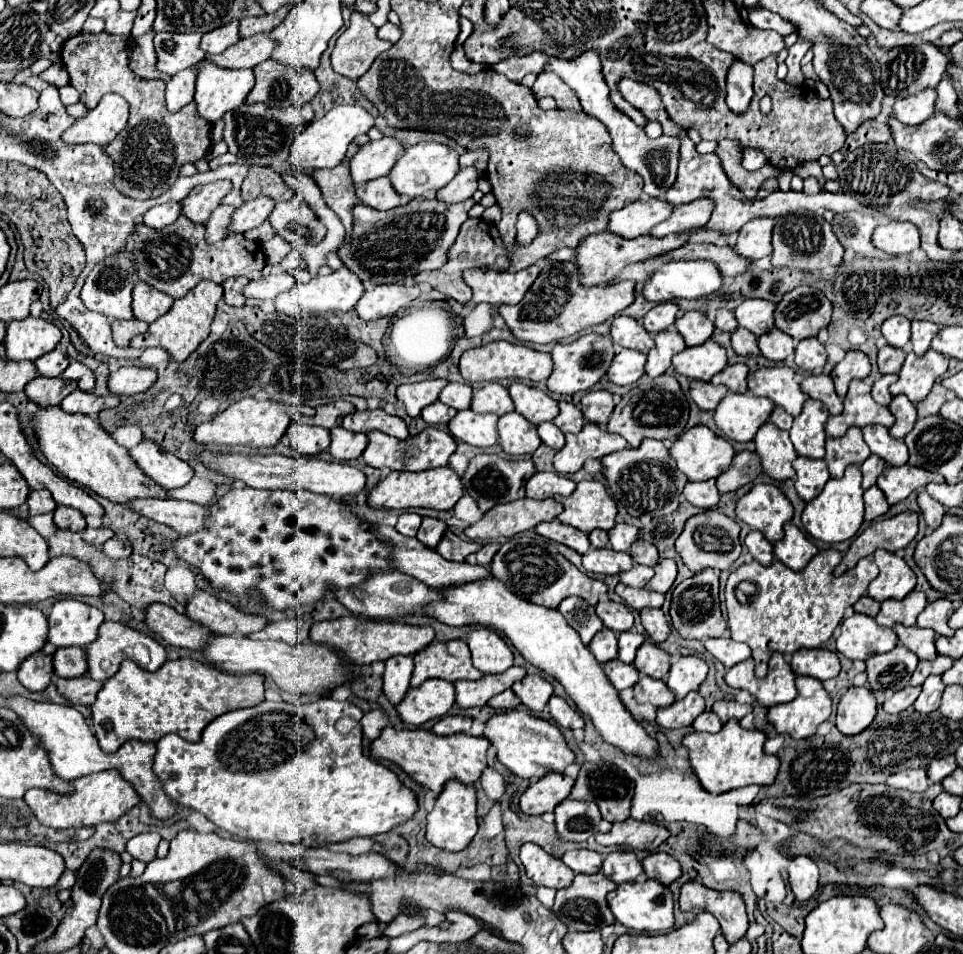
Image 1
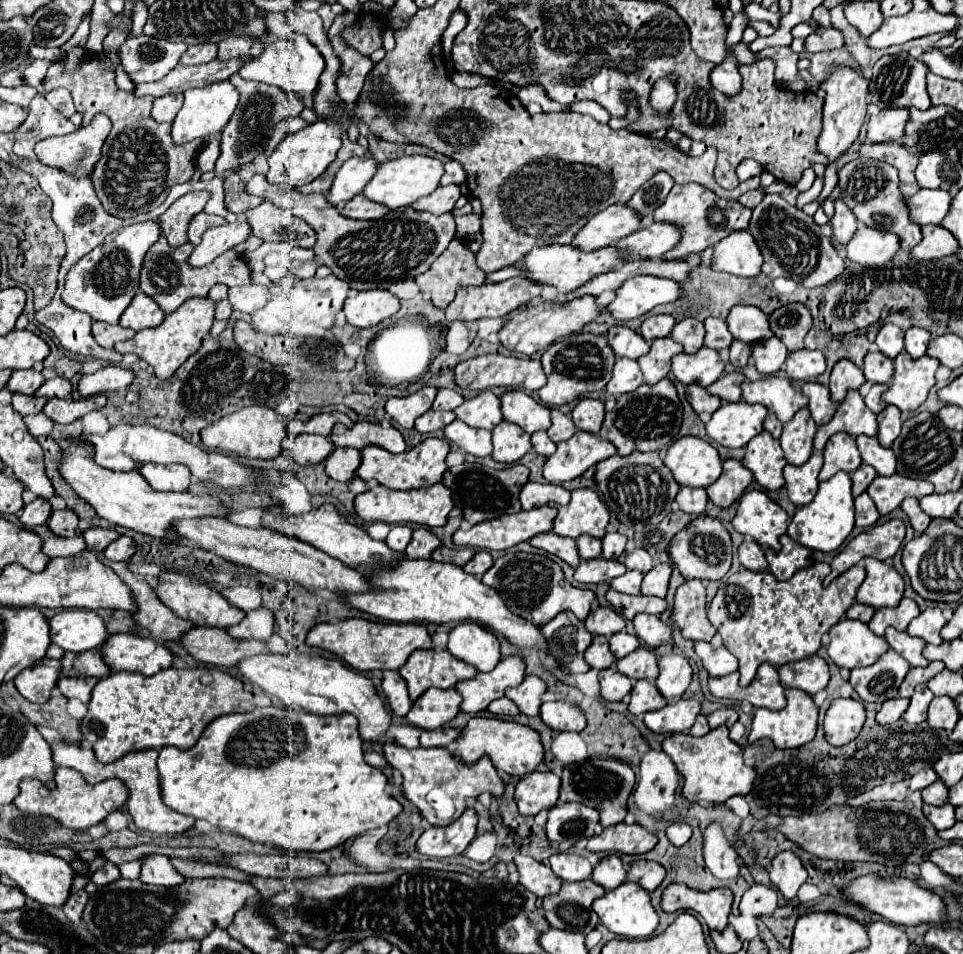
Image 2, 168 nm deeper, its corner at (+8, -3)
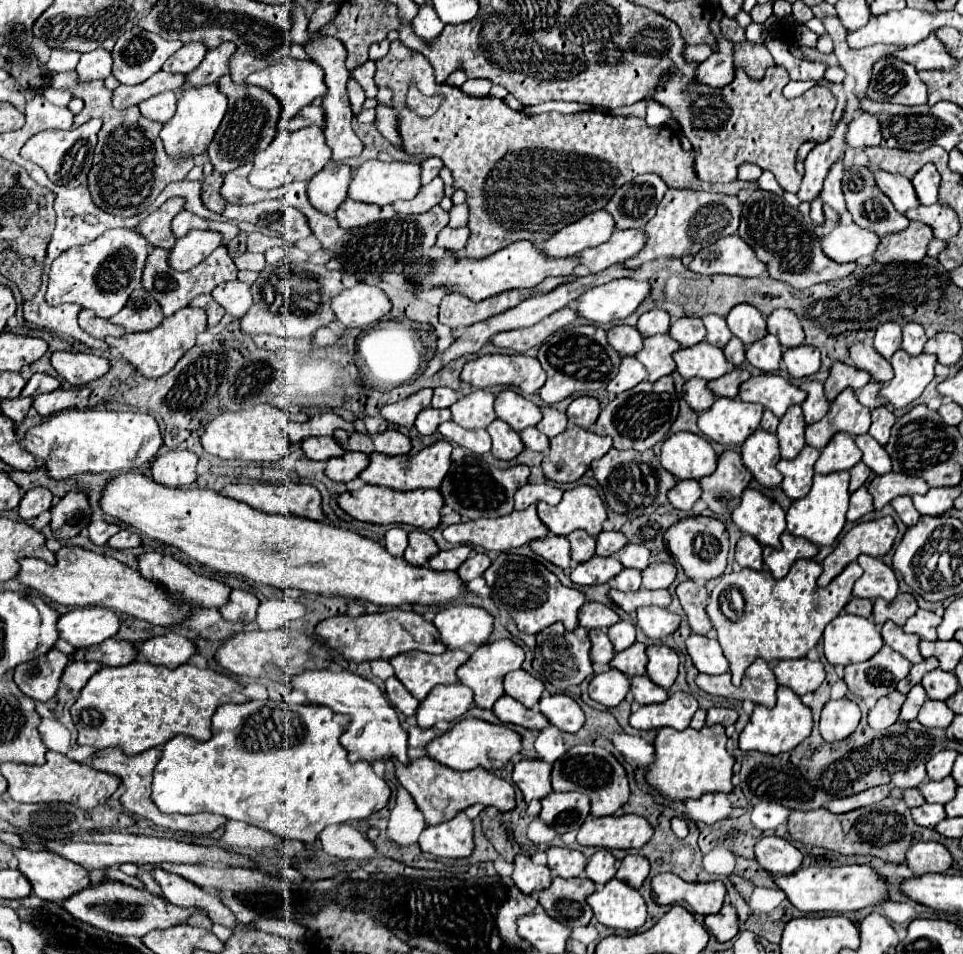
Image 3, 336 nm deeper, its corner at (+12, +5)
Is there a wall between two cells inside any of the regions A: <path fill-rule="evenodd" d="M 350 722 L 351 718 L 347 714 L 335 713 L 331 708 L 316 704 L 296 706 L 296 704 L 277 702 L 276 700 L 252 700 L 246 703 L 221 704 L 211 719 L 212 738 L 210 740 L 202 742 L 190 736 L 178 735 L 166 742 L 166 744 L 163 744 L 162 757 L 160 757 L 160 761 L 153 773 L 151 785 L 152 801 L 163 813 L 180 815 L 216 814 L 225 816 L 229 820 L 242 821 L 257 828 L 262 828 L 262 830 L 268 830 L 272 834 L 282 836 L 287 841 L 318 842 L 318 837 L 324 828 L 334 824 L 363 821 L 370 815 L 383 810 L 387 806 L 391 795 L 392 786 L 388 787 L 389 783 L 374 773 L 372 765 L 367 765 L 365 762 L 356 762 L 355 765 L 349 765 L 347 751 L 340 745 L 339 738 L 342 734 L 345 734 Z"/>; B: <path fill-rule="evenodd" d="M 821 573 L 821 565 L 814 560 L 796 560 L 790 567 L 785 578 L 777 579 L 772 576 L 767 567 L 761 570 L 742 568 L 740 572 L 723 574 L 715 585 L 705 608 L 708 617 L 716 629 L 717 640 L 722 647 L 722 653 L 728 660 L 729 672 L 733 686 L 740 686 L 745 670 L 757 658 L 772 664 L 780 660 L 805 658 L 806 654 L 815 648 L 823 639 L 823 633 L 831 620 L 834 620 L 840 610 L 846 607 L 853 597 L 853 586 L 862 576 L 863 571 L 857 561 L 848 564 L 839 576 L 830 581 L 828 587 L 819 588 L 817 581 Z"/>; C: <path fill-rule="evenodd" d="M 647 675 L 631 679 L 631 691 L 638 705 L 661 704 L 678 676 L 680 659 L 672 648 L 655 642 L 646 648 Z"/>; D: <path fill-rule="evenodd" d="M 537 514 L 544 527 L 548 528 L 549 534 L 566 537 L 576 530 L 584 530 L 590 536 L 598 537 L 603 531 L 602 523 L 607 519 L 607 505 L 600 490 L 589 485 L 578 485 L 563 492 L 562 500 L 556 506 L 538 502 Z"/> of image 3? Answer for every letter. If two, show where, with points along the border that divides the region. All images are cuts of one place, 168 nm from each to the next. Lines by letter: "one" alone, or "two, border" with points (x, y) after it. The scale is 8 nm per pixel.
A: one
B: one
C: two, border (646, 675), (657, 684), (667, 691)
D: one

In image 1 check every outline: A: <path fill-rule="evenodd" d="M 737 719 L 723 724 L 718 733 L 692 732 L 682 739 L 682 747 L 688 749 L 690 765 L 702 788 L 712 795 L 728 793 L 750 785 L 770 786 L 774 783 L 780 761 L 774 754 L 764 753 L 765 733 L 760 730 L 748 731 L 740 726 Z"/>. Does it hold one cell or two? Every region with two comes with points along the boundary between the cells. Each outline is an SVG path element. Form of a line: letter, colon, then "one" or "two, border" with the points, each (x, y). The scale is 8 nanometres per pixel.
A: one

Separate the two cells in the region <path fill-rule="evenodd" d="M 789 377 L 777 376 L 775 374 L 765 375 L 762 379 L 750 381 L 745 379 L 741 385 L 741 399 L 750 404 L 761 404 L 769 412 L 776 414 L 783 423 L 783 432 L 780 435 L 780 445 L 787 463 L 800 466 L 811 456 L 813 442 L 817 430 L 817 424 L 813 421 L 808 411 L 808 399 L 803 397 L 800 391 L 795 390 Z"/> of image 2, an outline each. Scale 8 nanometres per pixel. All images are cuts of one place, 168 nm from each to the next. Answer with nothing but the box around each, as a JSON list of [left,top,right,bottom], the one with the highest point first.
[[741,374,808,422],[780,407,817,466]]

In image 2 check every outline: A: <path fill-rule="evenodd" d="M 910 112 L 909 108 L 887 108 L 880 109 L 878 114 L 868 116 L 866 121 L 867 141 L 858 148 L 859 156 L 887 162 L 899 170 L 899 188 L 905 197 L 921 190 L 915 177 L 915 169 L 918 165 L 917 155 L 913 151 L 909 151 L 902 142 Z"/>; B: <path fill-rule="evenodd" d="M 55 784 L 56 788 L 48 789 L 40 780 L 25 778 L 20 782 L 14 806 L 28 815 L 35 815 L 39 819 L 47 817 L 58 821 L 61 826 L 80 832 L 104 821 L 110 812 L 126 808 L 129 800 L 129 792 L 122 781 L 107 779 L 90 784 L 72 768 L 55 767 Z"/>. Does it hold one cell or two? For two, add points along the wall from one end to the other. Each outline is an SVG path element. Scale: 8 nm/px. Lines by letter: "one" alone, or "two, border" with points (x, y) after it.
A: two, border (867, 141), (899, 140), (901, 142)
B: one

